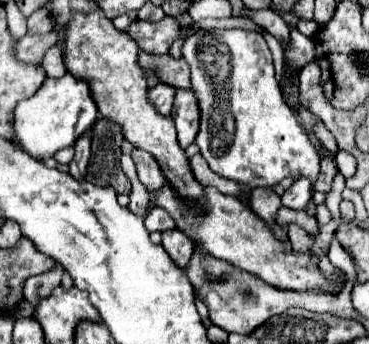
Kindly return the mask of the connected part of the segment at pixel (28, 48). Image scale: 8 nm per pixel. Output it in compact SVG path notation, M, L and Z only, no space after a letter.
M49 32L43 36L23 36L21 40L17 40L17 58L25 60L25 62L35 62L39 64L45 56L45 52L49 48L57 46L57 34Z

